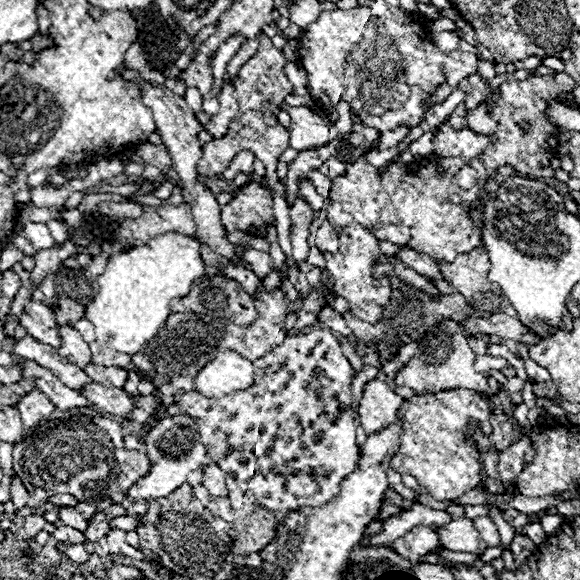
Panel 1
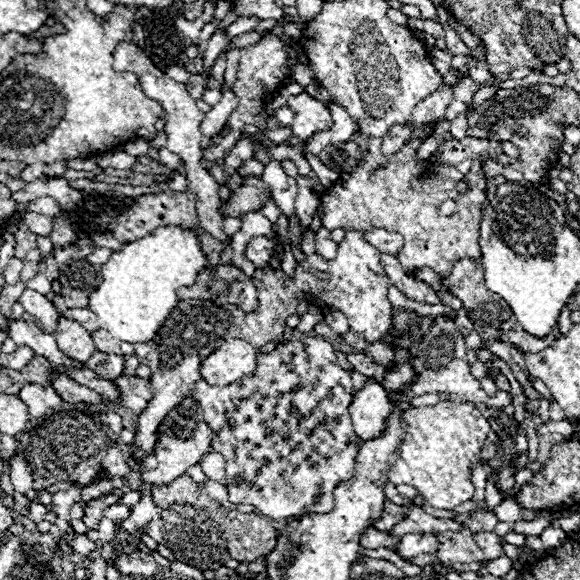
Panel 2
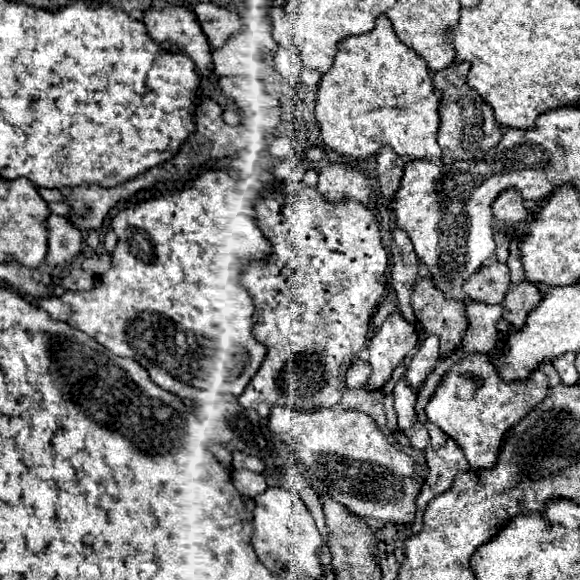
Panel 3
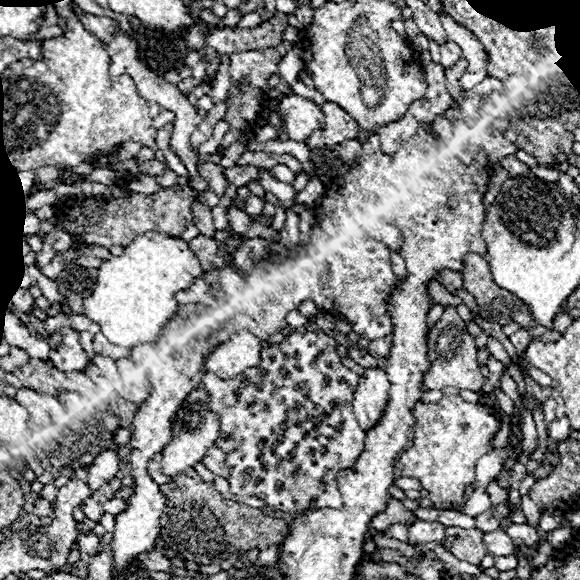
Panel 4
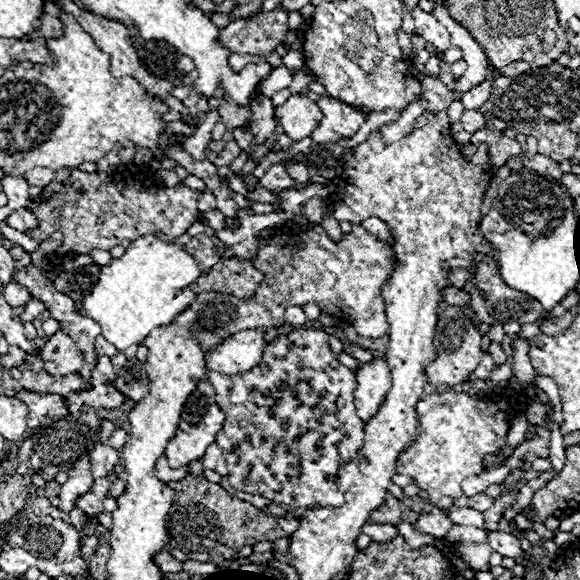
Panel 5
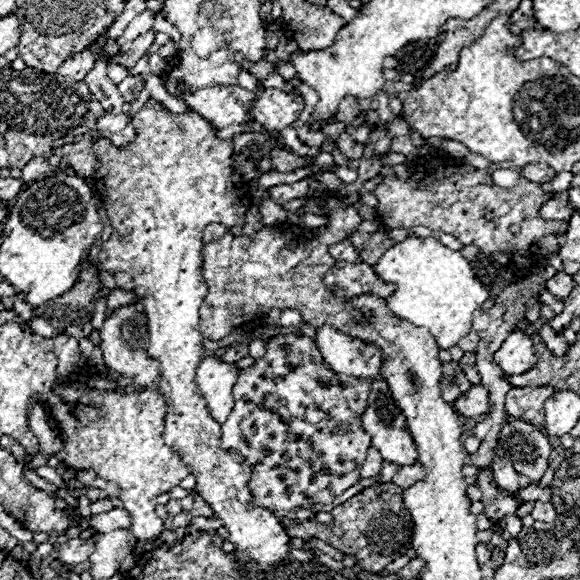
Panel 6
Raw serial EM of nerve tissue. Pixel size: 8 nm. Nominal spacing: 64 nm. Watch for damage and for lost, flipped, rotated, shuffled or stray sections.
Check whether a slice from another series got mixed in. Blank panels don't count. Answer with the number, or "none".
3

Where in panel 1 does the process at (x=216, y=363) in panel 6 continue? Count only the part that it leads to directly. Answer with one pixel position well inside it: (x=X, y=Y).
(x=379, y=407)

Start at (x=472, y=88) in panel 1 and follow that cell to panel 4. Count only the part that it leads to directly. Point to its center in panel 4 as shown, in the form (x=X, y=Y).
(x=452, y=75)

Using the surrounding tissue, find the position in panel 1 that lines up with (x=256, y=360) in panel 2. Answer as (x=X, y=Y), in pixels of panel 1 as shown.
(x=253, y=370)

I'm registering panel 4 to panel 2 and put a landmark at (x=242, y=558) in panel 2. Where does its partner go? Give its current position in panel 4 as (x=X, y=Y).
(x=247, y=554)

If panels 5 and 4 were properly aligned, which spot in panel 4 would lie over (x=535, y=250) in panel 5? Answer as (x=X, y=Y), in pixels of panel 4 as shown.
(x=534, y=251)

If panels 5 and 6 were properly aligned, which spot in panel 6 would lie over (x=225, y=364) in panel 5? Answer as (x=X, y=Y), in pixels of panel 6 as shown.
(x=360, y=369)

